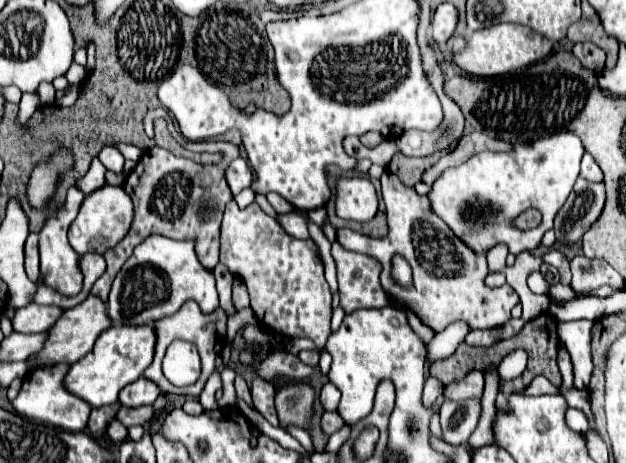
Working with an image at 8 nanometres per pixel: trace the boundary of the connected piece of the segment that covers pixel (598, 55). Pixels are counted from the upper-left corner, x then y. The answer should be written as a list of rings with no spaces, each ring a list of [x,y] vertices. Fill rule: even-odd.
[[[577,43],[577,45],[573,45],[573,51],[585,69],[589,67],[593,73],[603,71],[605,51],[601,47],[597,47],[595,43]]]

